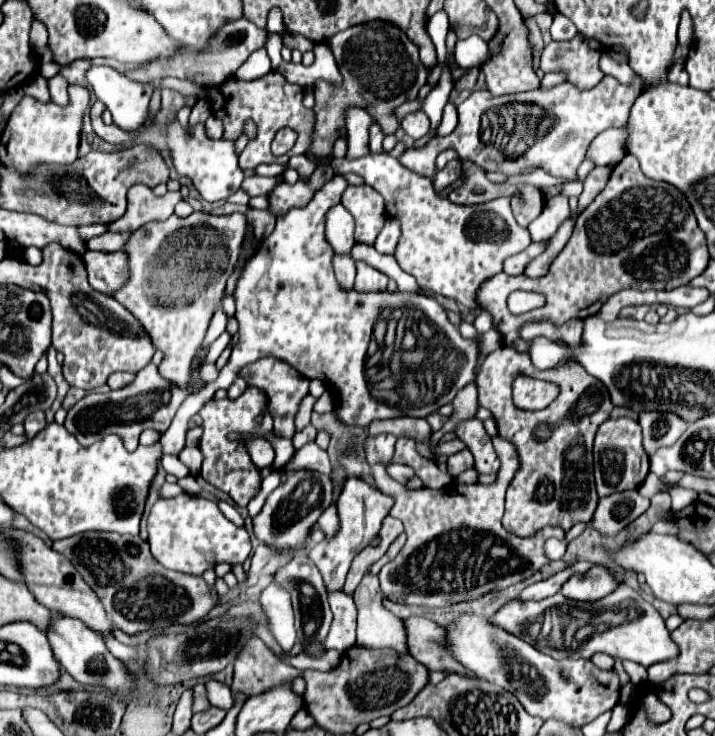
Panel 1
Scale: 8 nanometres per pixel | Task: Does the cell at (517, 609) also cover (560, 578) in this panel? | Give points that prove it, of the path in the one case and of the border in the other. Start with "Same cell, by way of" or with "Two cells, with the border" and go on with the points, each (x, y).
Two cells, with the border (519, 597), (523, 600), (539, 601), (550, 598), (551, 596), (560, 593)

